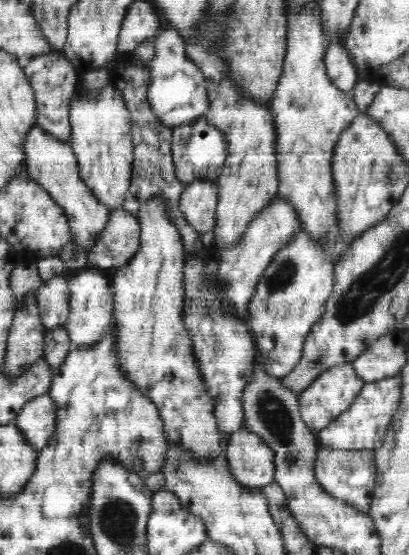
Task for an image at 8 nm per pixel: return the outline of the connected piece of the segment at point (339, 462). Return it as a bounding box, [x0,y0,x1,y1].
[314,447,376,513]

